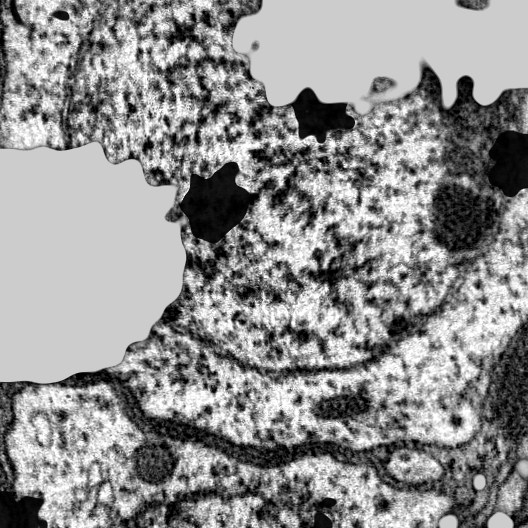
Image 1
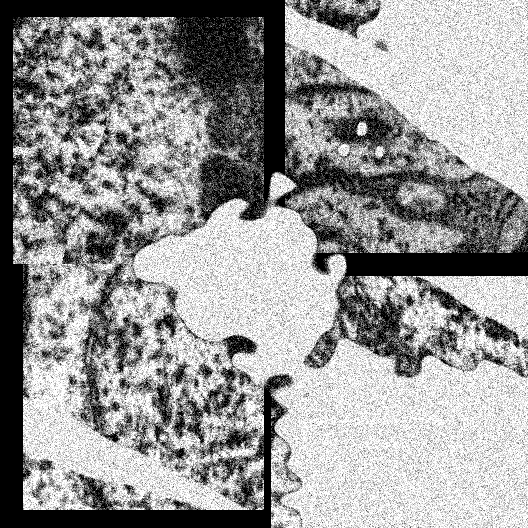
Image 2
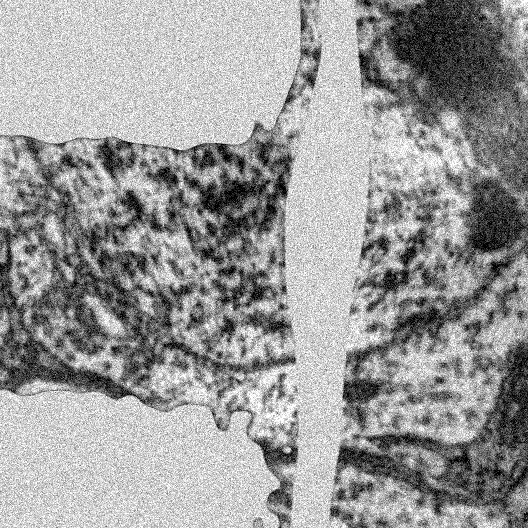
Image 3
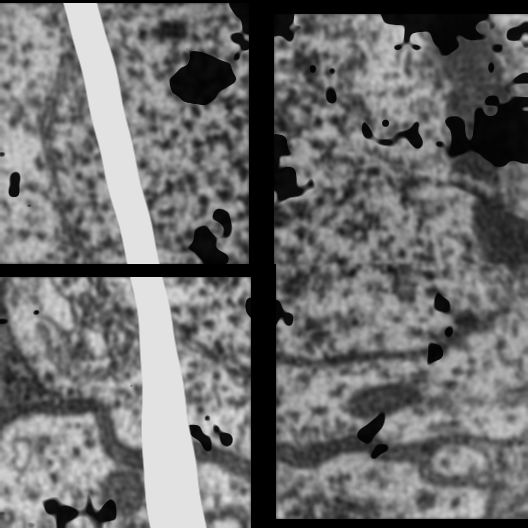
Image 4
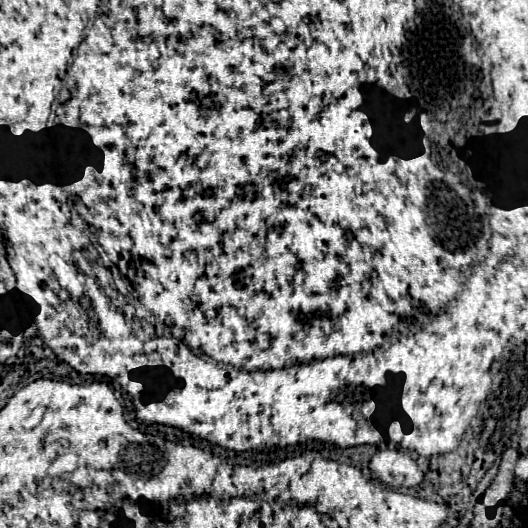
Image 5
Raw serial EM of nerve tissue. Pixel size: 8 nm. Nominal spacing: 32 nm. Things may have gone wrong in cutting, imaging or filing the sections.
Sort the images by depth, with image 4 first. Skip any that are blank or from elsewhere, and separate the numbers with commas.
4, 1, 2, 5, 3

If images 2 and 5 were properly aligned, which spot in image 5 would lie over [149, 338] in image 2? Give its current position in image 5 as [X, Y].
[112, 107]

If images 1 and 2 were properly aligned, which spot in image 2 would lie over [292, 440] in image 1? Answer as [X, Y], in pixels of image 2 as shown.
[300, 169]

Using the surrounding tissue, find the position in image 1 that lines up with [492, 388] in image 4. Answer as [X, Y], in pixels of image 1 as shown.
[430, 390]

